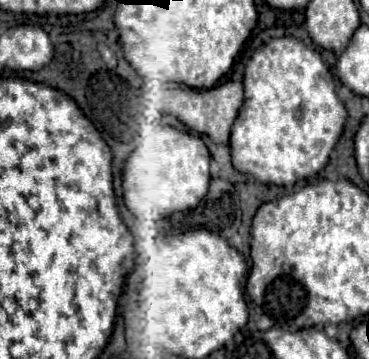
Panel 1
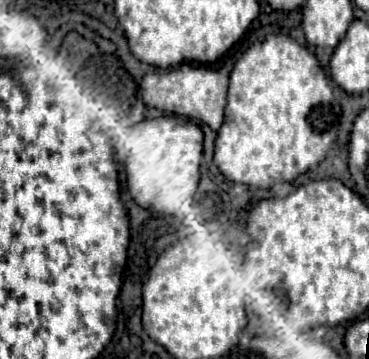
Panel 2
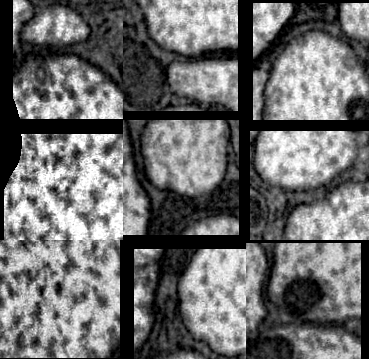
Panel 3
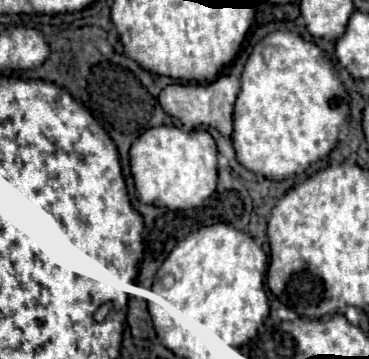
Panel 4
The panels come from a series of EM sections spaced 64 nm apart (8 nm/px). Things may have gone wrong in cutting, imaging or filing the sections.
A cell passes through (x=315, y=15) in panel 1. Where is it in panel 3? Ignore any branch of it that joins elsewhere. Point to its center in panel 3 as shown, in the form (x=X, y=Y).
(x=363, y=9)

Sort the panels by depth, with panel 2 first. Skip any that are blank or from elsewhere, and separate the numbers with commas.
2, 3, 4, 1

